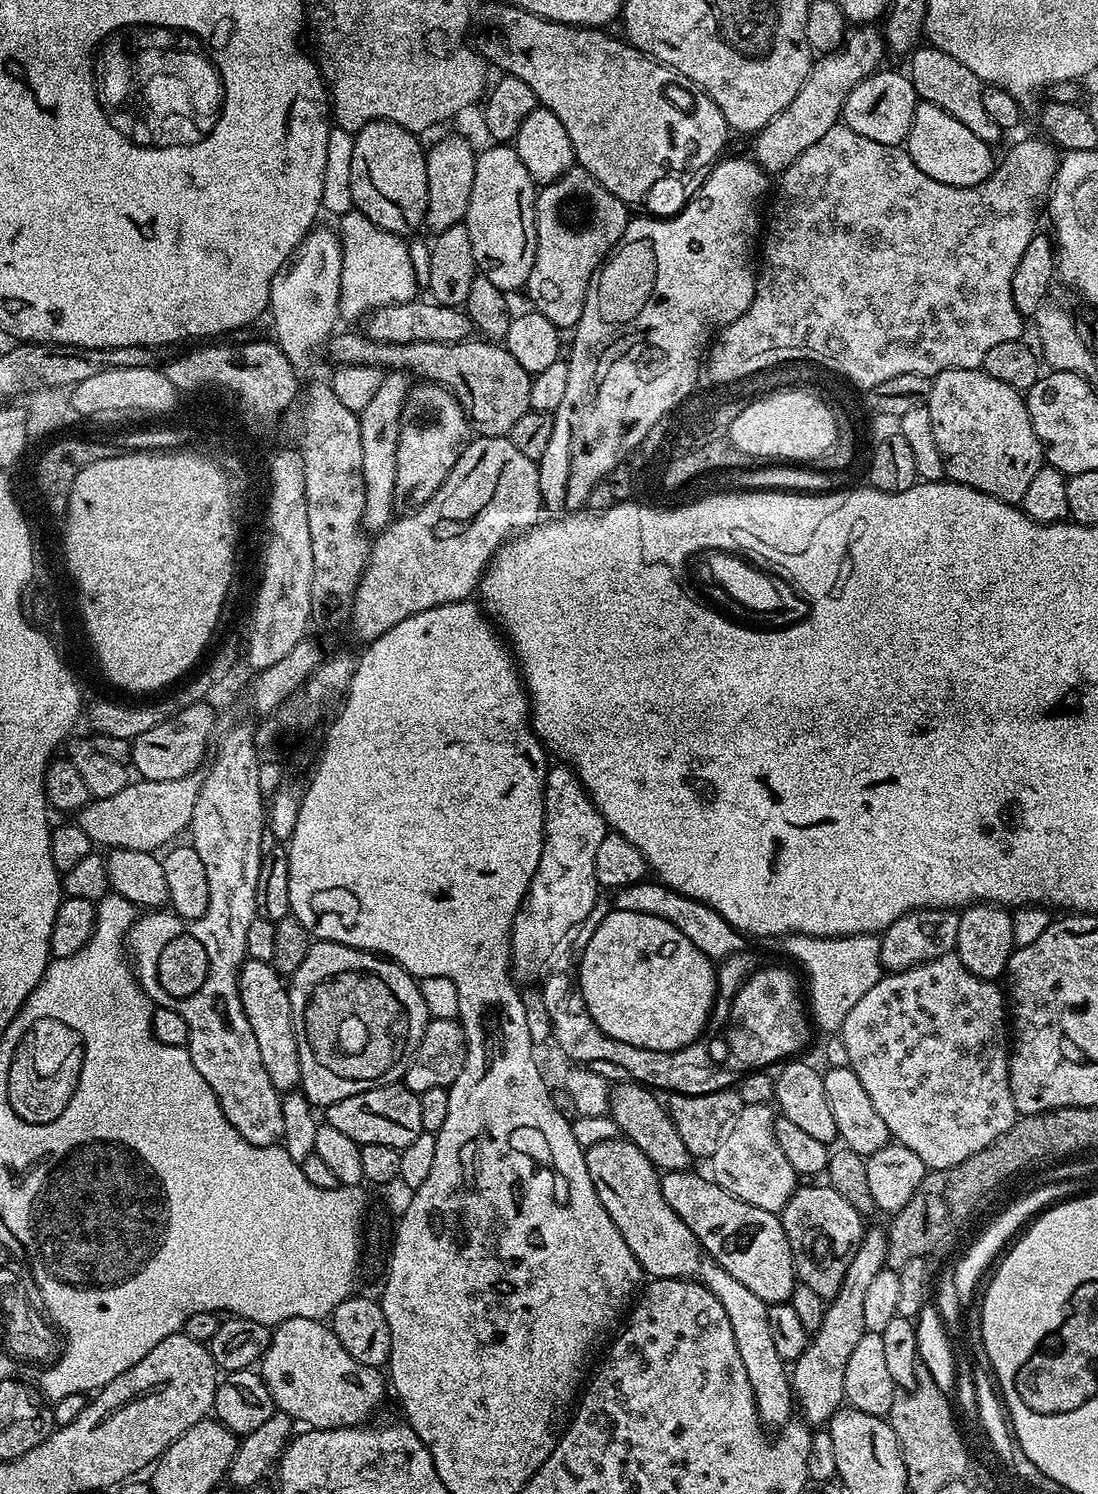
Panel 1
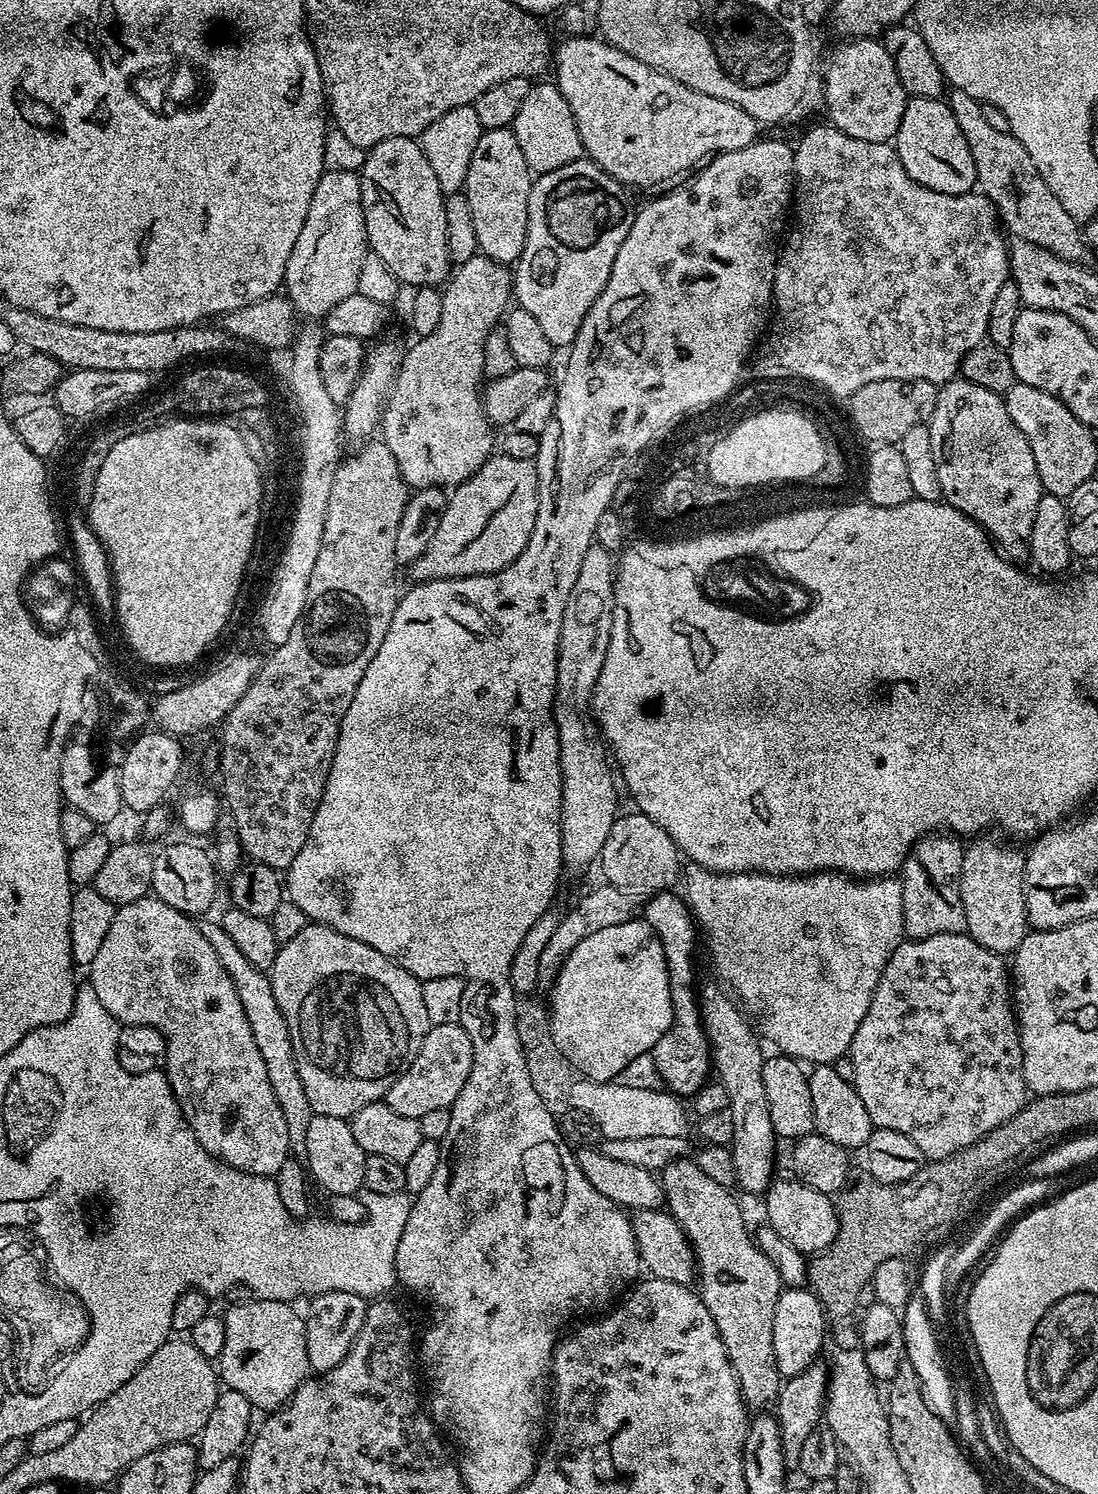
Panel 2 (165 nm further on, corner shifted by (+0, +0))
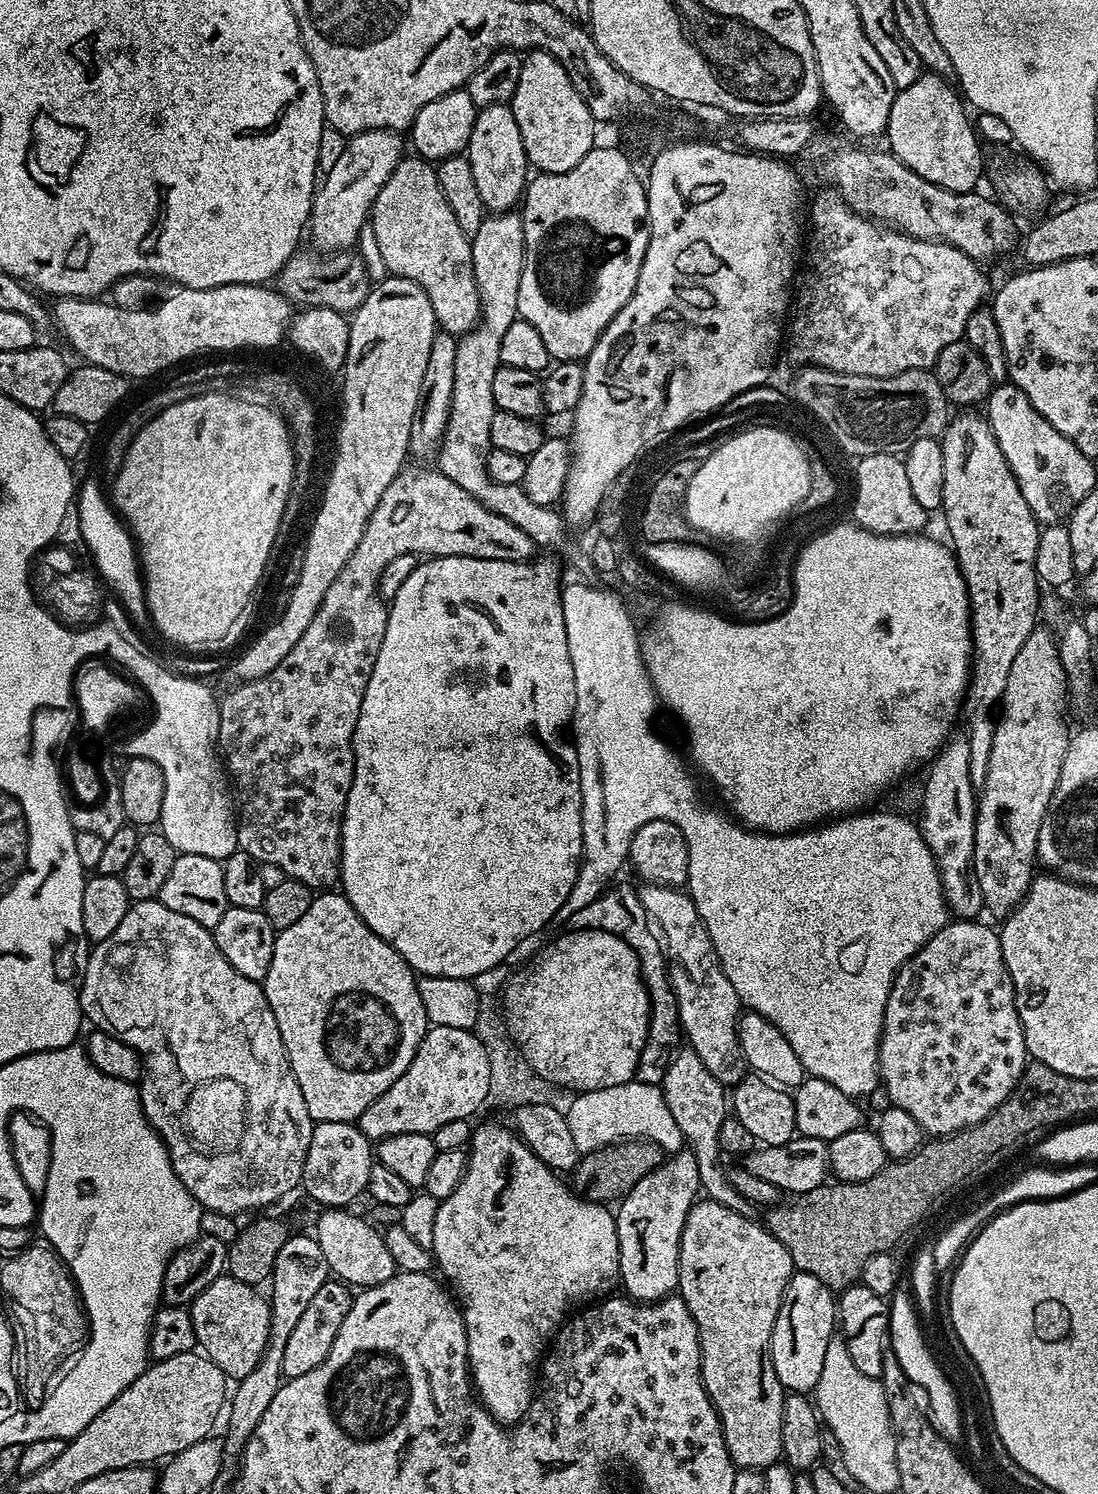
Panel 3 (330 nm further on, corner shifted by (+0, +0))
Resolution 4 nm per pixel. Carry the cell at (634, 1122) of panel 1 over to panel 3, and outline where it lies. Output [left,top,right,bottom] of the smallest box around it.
[678,1199,794,1470]

